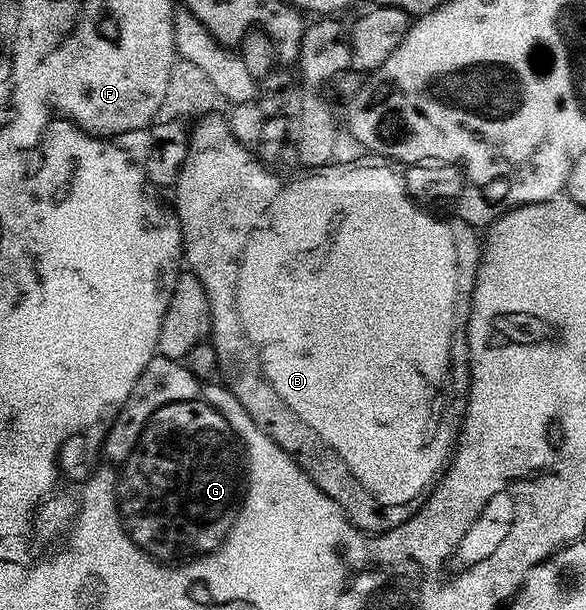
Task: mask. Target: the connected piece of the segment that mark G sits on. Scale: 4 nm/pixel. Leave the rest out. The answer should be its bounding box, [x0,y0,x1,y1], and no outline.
[119,400,246,564]

